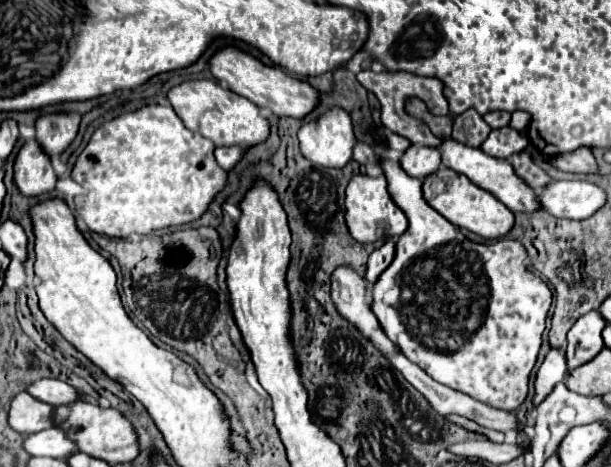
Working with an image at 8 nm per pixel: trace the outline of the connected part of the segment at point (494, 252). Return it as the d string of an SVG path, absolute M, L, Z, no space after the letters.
M382 159L382 169L388 179L392 201L408 217L408 229L400 235L396 243L396 257L390 269L386 269L388 279L392 277L390 287L384 283L384 273L372 287L372 311L378 323L388 339L434 381L468 393L492 407L514 411L528 393L528 377L542 345L542 333L552 303L548 285L528 271L528 255L518 241L504 239L494 245L472 243L458 231L458 227L450 225L424 201L422 183L418 179L406 175L398 163L388 159Z

